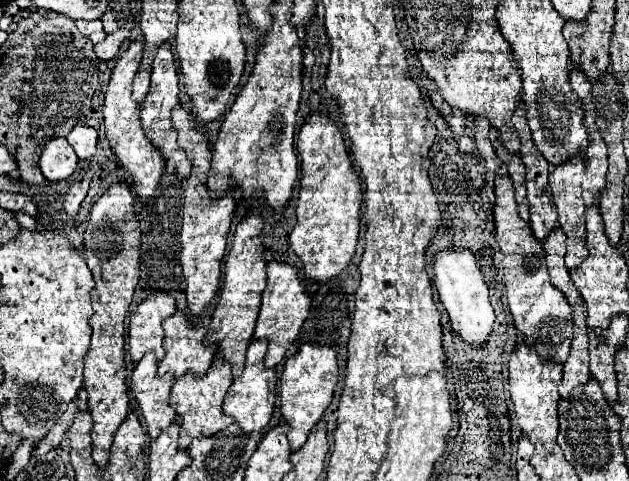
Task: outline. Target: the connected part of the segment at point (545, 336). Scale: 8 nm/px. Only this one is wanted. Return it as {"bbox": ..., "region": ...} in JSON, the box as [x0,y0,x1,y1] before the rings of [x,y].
{"bbox":[494,174,572,362],"region":[[[508,174],[494,178],[494,192],[494,236],[504,256],[504,282],[508,288],[508,306],[514,316],[514,324],[528,344],[536,338],[540,356],[562,362],[568,358],[572,344],[572,308],[566,302],[566,296],[550,282],[542,242],[518,216],[518,204],[514,200],[512,180]]]}

